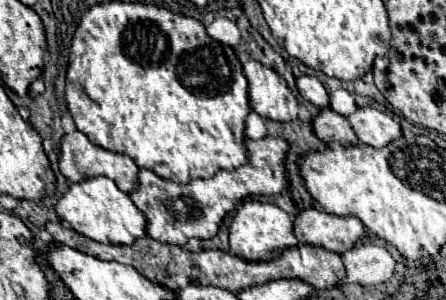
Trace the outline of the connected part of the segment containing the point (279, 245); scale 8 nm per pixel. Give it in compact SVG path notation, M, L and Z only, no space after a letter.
M247 200L239 206L231 228L229 228L229 244L231 254L247 260L247 262L263 262L281 256L285 248L297 246L297 238L293 234L293 222L289 214L275 204L265 204L257 200Z

